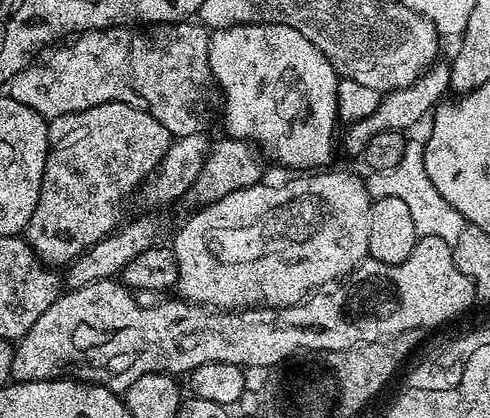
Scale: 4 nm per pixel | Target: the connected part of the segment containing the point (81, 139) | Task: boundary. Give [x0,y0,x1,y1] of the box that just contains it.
[23,103,171,265]

